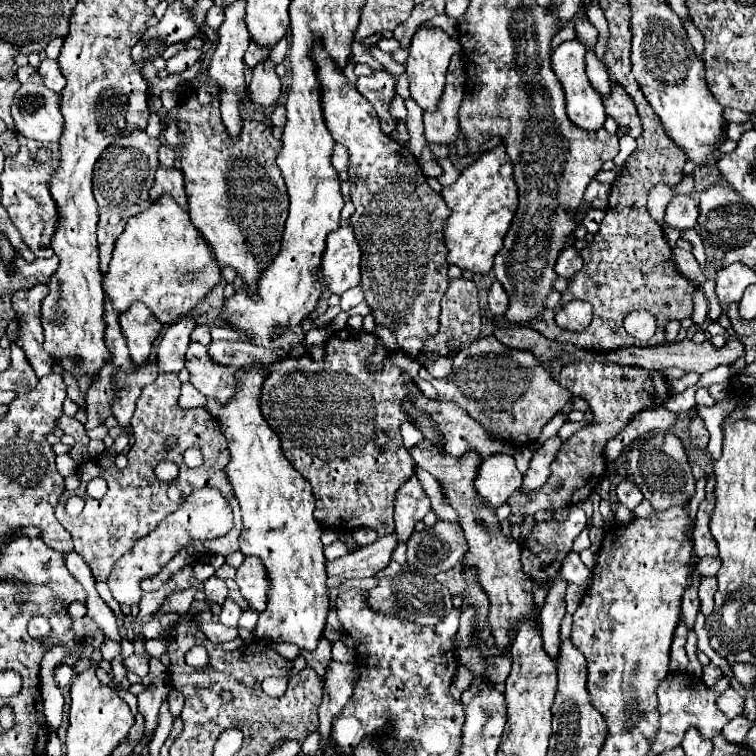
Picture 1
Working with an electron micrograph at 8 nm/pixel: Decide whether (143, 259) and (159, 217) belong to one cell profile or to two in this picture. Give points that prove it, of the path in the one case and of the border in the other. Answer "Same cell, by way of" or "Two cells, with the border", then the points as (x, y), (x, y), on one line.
Same cell, by way of (150, 243)

